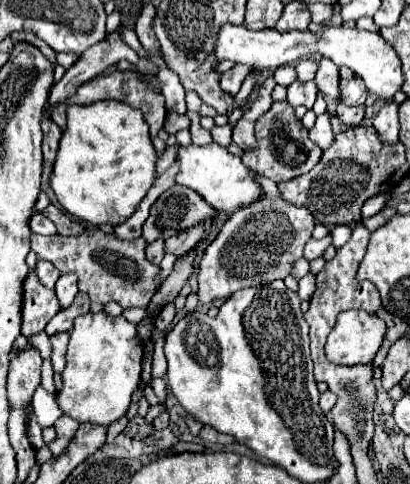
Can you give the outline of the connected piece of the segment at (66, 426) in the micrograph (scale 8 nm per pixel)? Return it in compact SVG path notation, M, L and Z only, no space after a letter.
M61 417L61 419L55 421L55 429L57 429L57 439L53 443L49 443L47 447L51 449L53 455L61 455L65 451L65 447L71 443L71 439L75 437L79 423L71 417Z

